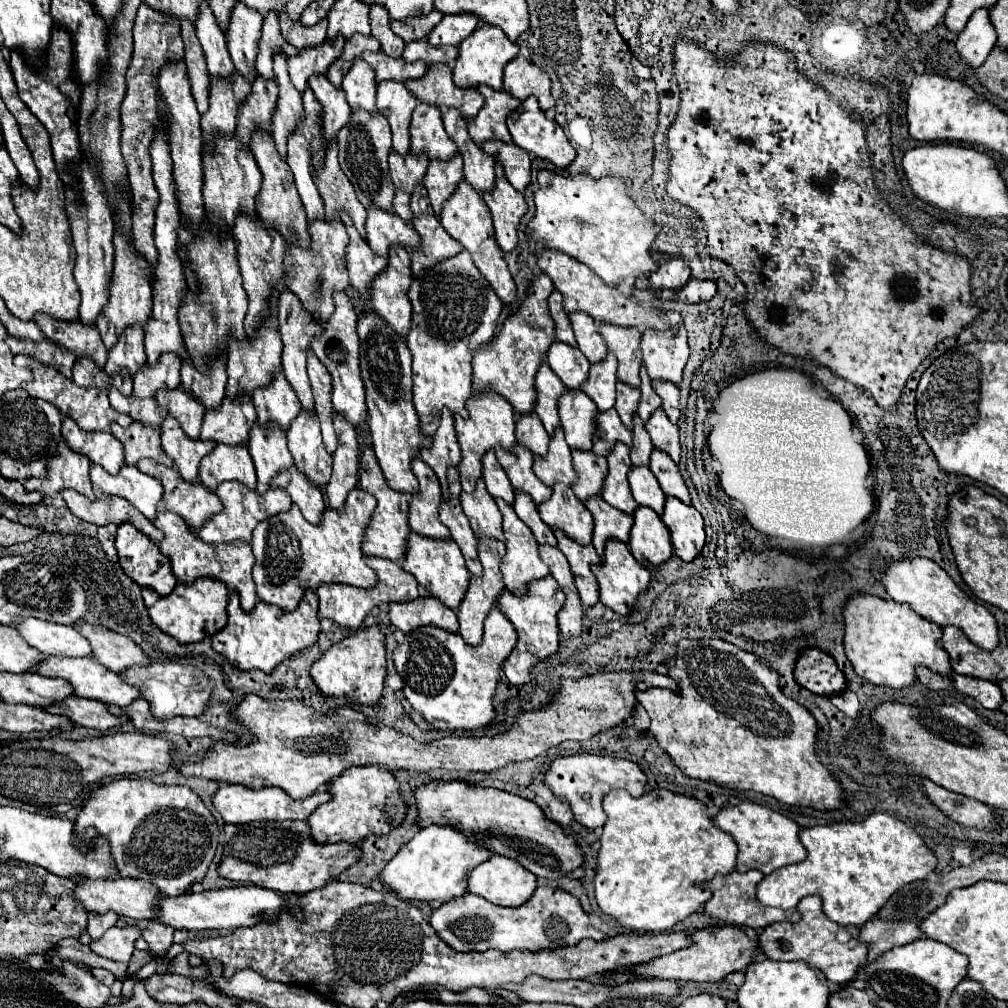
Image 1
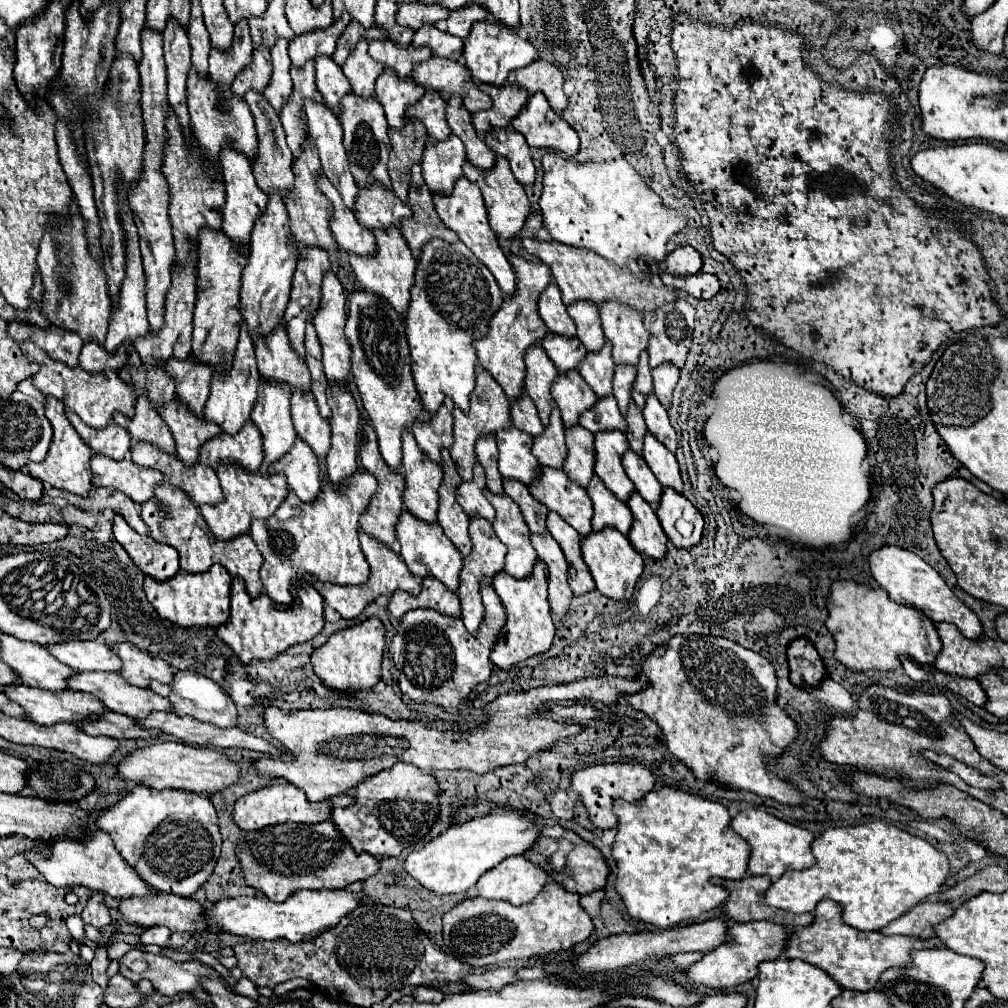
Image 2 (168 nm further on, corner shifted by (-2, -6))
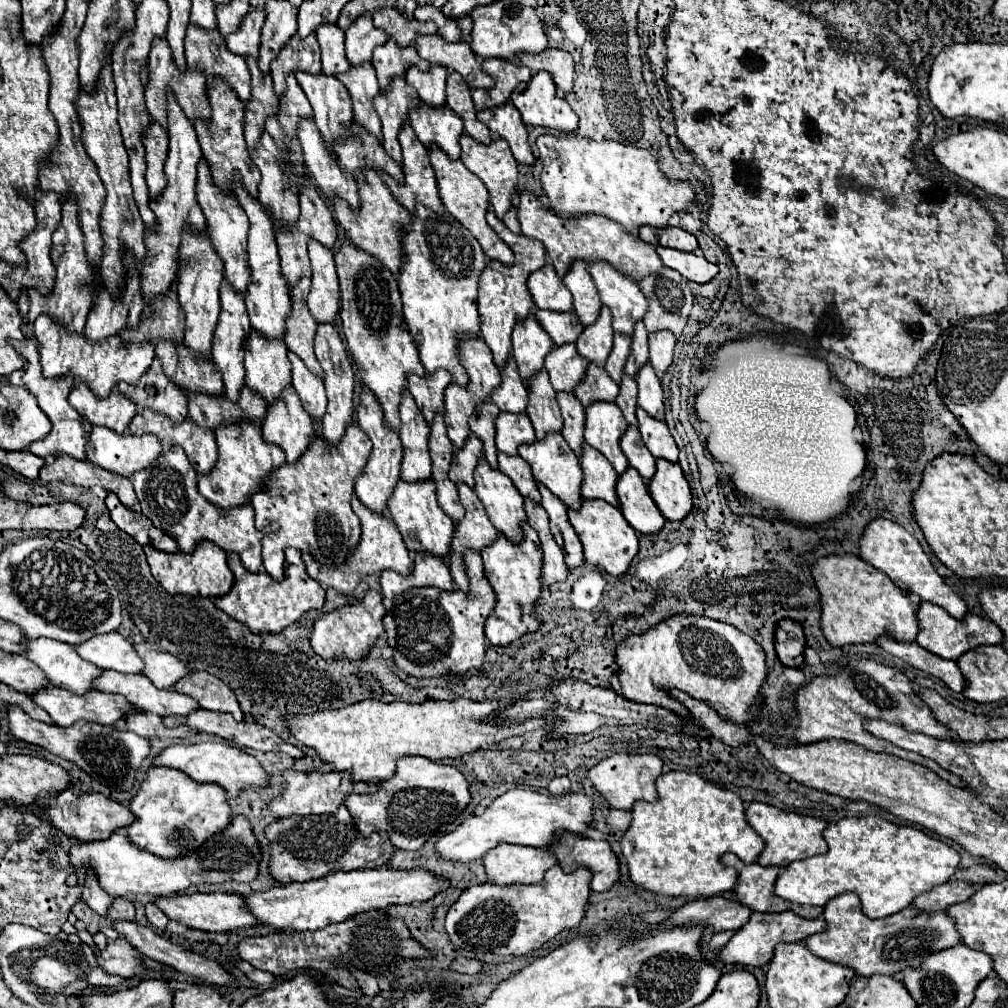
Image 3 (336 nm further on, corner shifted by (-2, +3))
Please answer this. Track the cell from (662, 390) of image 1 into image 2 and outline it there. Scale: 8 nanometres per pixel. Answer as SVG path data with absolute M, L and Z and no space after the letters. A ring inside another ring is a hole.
M666 362L666 364L660 364L656 368L652 368L652 378L654 378L654 394L658 396L658 400L662 402L662 406L668 410L670 408L670 400L672 400L672 390L678 382L678 374L680 370Z

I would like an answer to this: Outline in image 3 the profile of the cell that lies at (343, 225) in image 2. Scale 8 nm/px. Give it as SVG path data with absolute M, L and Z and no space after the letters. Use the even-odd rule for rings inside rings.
M302 119L298 125L298 139L302 145L304 167L312 177L314 185L328 197L328 199L344 199L352 211L358 211L360 197L356 181L340 171L336 163L336 155L326 151L320 133L314 125L314 119Z

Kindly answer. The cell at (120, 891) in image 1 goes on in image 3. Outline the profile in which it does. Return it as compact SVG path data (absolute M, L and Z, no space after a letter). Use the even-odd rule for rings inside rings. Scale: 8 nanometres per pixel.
M192 893L192 895L170 895L170 897L156 897L154 905L162 909L168 919L178 921L192 929L202 931L232 931L240 927L252 927L258 921L246 911L244 897L236 893Z

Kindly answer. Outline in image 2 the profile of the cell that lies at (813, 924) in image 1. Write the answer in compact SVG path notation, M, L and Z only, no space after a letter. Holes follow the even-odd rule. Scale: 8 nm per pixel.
M822 900L816 906L814 924L806 928L796 928L786 946L786 958L802 958L826 974L830 974L842 988L866 992L872 990L880 980L882 972L888 968L904 968L910 964L910 954L924 948L942 948L944 944L938 938L910 938L910 936L884 936L882 932L860 932L842 920L842 906L832 900Z

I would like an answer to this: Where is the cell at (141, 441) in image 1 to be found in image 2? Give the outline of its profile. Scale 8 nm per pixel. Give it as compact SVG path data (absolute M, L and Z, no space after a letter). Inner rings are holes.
M142 394L136 402L134 416L124 416L120 412L114 414L114 422L120 424L130 432L134 442L138 440L150 440L152 444L158 444L162 450L174 454L174 438L166 422L160 418L156 408L150 404L146 394Z

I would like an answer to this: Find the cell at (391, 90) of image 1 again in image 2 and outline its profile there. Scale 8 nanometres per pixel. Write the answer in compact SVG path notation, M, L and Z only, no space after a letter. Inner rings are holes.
M384 68L376 80L376 98L384 106L388 126L402 128L404 112L408 104L414 104L422 98L424 86L416 84L412 78L398 78L396 70Z

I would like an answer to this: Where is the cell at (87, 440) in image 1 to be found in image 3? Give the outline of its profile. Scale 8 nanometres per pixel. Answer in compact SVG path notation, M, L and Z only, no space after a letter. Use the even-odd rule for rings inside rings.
M76 383L68 403L90 423L90 425L102 425L110 427L112 431L124 433L130 419L136 413L136 407L130 399L122 399L118 391L112 391L108 399L98 399L90 393L90 389L84 383Z

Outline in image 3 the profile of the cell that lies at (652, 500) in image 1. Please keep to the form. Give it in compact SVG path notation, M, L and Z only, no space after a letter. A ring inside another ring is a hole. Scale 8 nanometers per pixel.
M636 427L626 429L626 433L620 439L620 447L622 447L630 467L634 467L642 475L644 483L648 485L656 471L656 459L650 455L650 451L646 451L646 445L642 443L642 437L638 435Z

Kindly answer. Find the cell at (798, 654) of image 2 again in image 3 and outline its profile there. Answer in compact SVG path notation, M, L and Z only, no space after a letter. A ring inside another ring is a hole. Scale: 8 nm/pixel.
M782 619L776 625L776 653L786 667L802 667L806 651L806 635L802 625L790 619Z

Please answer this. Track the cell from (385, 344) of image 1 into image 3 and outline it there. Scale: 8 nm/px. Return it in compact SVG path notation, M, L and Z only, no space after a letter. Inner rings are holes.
M342 245L334 259L342 291L340 297L342 333L348 351L360 371L362 381L380 399L378 403L382 405L386 427L398 431L400 429L398 405L404 389L408 387L408 375L418 377L426 375L426 369L418 359L416 345L408 333L406 321L402 319L404 315L398 281L384 265L378 263L378 259L352 245Z

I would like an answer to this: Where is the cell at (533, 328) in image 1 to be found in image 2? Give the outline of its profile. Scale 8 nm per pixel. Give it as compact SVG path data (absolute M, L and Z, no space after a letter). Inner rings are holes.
M506 252L508 262L512 264L518 282L516 282L516 292L510 296L504 296L502 306L498 308L498 312L492 316L490 320L490 328L488 334L480 340L476 340L474 348L478 352L478 360L480 366L484 370L488 370L494 380L502 386L502 390L506 392L506 396L510 400L518 398L522 388L524 388L524 374L526 374L526 366L524 366L524 352L536 344L538 340L542 340L542 336L546 336L546 326L538 314L538 296L540 292L550 284L550 268L546 268L544 262L530 262L522 256L510 254Z

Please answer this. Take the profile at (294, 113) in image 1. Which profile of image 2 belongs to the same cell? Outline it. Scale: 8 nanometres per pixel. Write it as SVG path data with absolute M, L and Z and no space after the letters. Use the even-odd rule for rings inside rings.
M278 38L276 44L270 48L270 54L272 54L272 76L264 90L264 96L270 100L270 104L274 104L276 110L280 110L282 104L286 102L286 96L290 96L292 88L290 80L292 62L288 58L288 40Z

